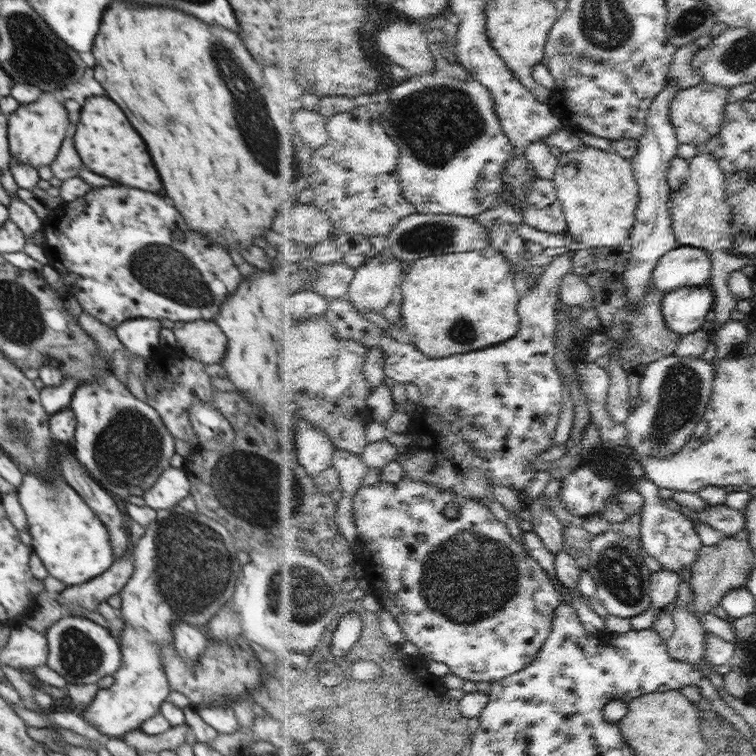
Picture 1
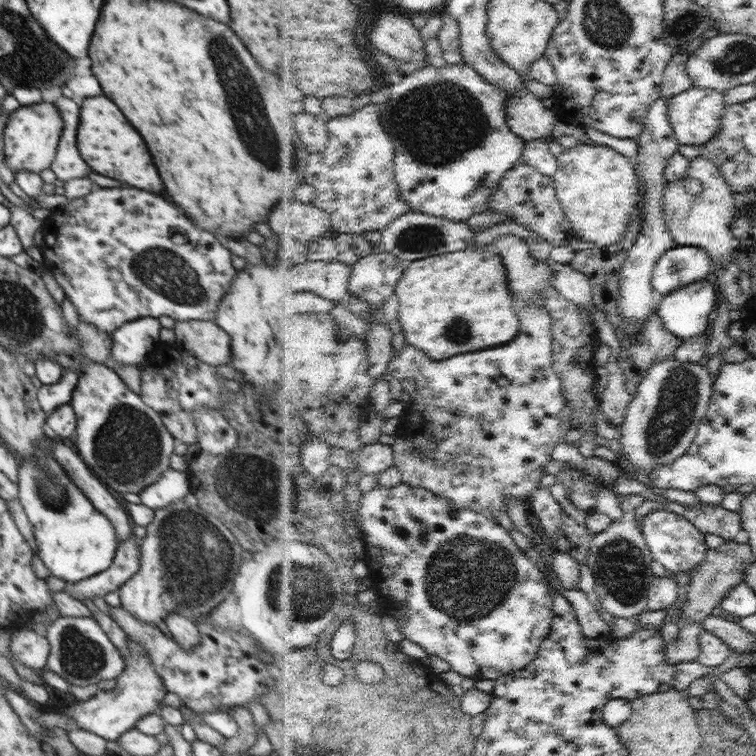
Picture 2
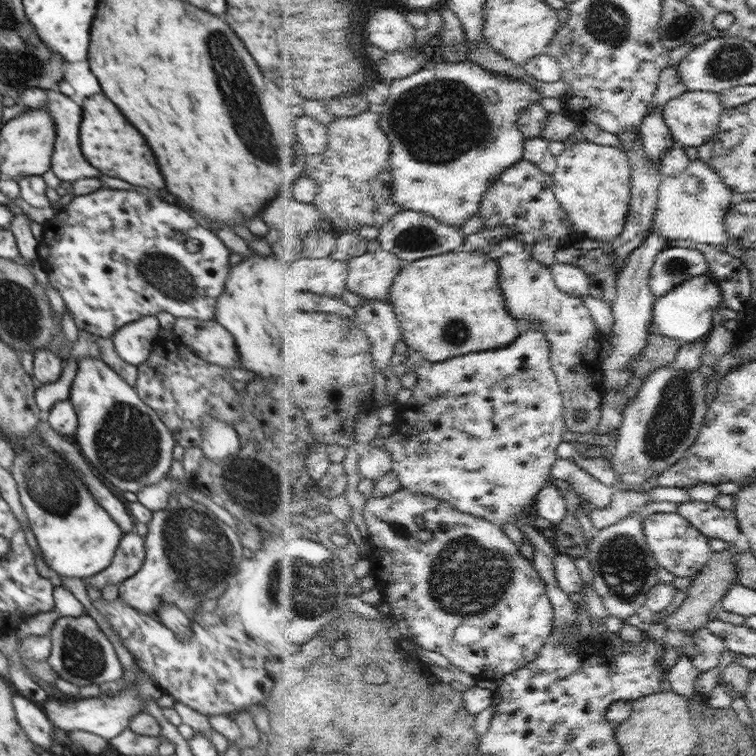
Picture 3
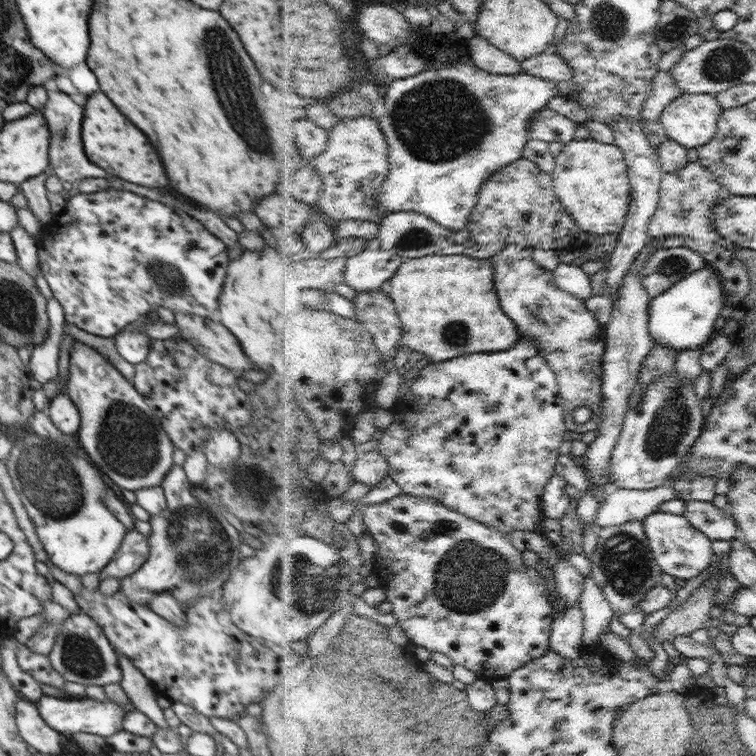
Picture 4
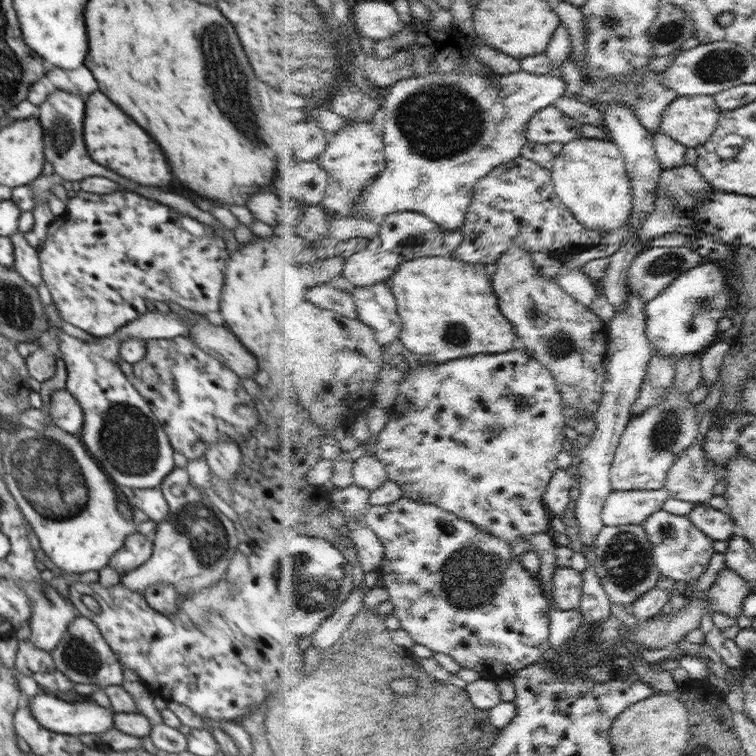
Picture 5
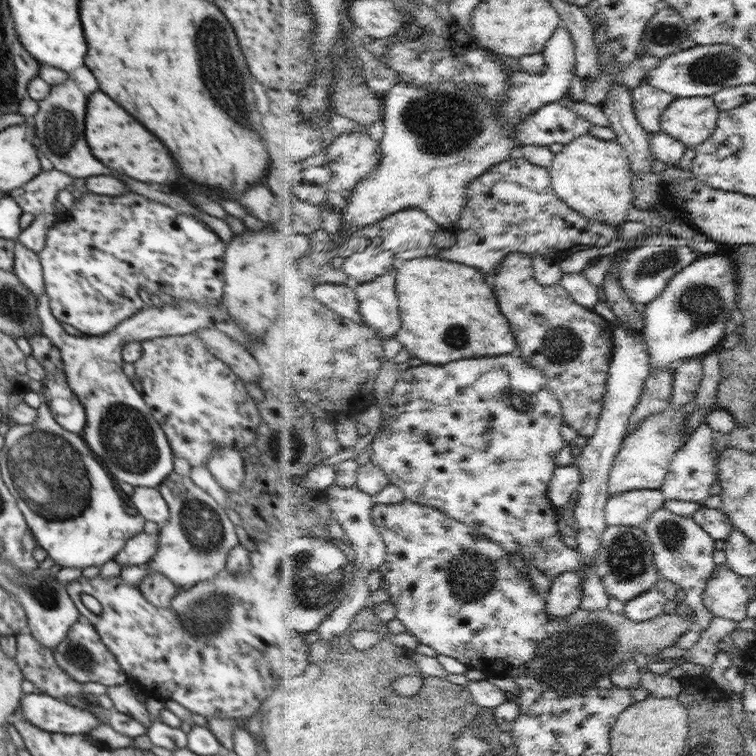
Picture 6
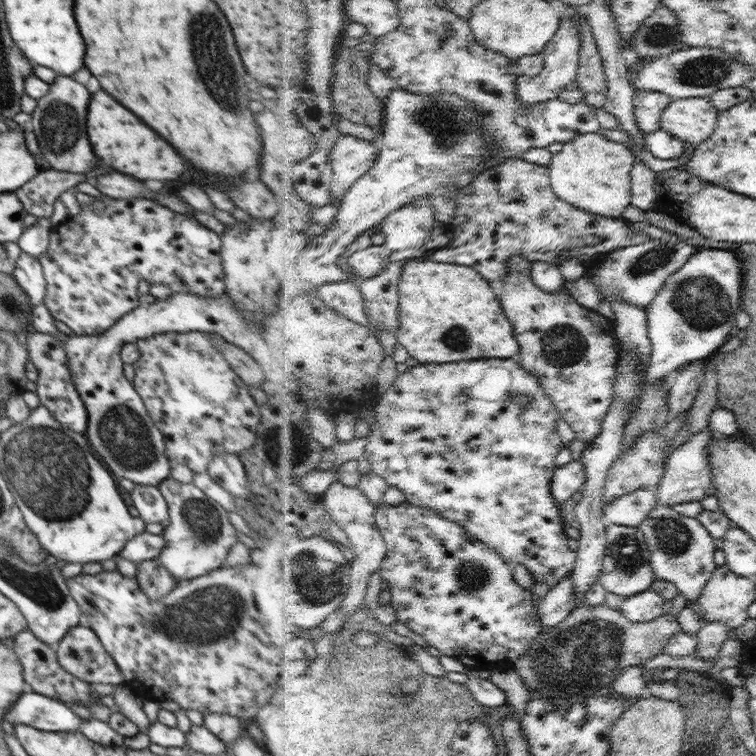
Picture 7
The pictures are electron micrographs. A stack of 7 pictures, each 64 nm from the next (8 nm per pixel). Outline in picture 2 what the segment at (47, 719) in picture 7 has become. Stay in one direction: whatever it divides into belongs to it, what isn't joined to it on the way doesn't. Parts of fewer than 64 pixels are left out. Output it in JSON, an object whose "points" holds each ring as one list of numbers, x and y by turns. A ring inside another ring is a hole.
{"points":[[127,638,127,642,128,654,123,657,124,670,115,679,116,686,113,690,99,691,93,698,85,702,72,704,72,706,66,706,66,708,60,708,60,710,53,708,51,710,64,714,66,718,70,718,82,730,93,732,107,741,115,741,120,735,124,734,124,731,134,727,136,721,161,706,161,701,167,694,162,678,152,668,152,662,150,662,150,656,146,654,146,650,130,638]]}

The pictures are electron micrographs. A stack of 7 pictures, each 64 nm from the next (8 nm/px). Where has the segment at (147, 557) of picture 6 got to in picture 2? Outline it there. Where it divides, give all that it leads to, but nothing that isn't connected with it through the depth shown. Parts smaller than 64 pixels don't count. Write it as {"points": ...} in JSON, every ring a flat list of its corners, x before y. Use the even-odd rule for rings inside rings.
{"points":[[130,537,119,544,115,551,112,565,104,572,90,578,69,584,66,588,70,596,84,602,94,596,103,597,108,592,118,590,129,578,132,578,141,564,141,544,138,539]]}

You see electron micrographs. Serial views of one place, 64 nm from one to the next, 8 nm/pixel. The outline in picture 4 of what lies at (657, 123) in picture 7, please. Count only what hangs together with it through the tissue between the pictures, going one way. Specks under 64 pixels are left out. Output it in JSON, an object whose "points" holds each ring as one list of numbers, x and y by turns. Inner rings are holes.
{"points":[[672,70,669,72,660,71,654,78,654,95,648,98,648,102,644,109,644,121,645,122,658,122,661,120,664,110,667,106,670,106,674,100,680,95,684,94,682,88,678,86,677,81,672,75]]}

